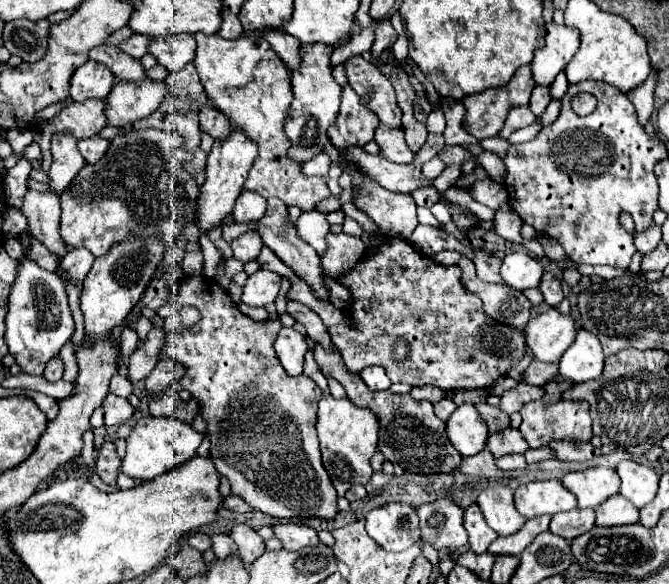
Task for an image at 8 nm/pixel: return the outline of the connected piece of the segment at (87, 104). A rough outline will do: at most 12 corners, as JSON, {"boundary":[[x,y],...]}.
{"boundary":[[88,99],[64,107],[34,141],[50,167],[50,137],[66,131],[78,139],[98,135],[108,125],[106,101]]}

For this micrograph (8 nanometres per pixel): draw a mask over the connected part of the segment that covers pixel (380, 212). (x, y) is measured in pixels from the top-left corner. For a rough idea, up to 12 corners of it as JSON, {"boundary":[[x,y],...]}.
{"boundary":[[344,159],[354,205],[384,235],[408,239],[418,225],[412,195],[380,189]]}

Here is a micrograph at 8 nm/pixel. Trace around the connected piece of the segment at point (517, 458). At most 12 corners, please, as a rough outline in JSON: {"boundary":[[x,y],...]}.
{"boundary":[[508,455],[496,459],[496,465],[504,471],[524,469],[524,455]]}

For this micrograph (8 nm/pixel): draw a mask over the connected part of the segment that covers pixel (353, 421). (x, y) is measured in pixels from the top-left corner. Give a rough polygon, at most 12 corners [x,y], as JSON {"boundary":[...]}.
{"boundary":[[324,391],[316,431],[322,463],[344,497],[366,485],[376,417]]}

